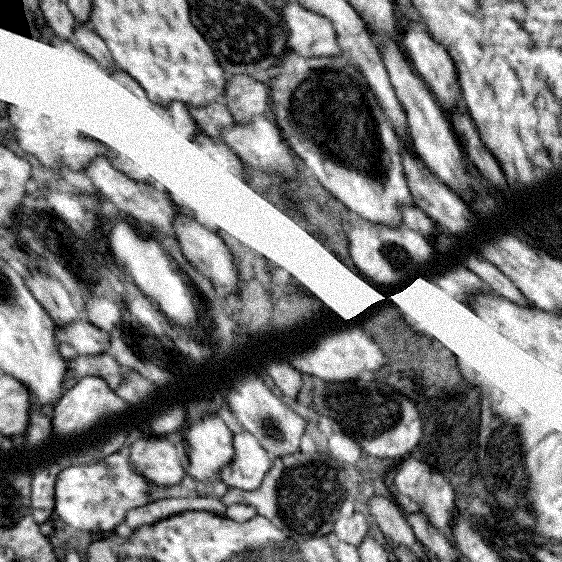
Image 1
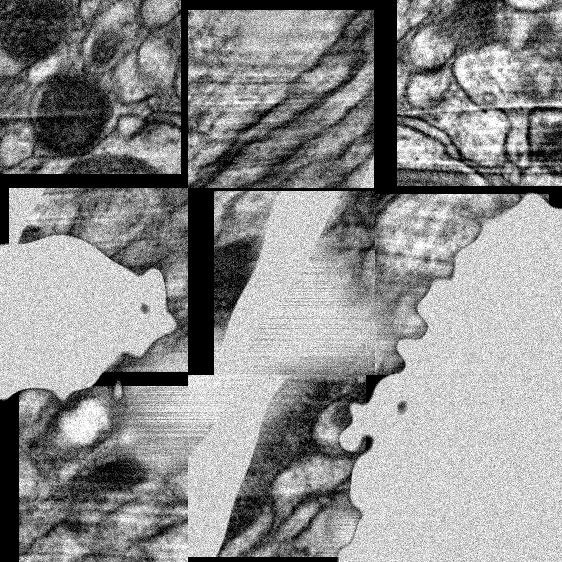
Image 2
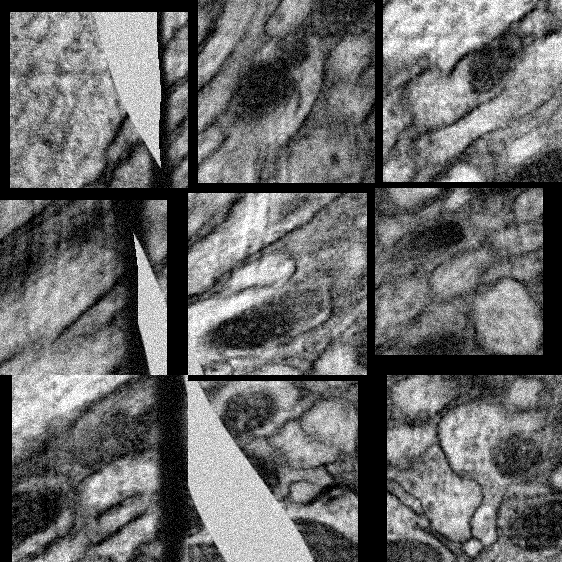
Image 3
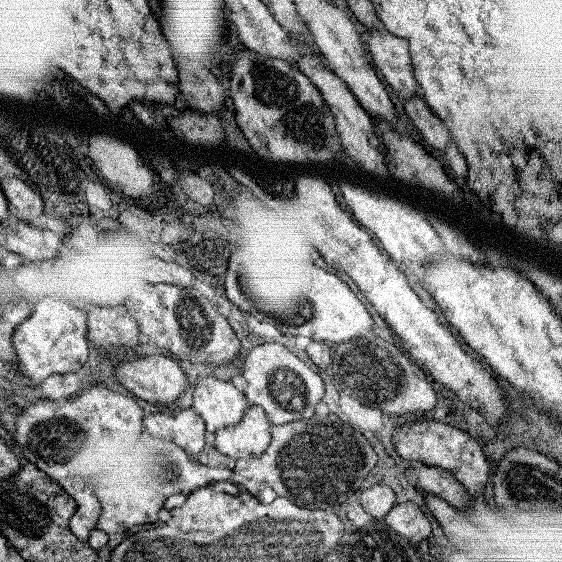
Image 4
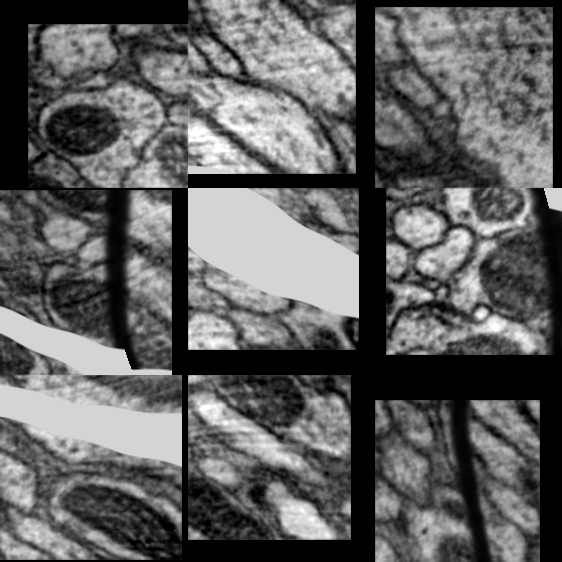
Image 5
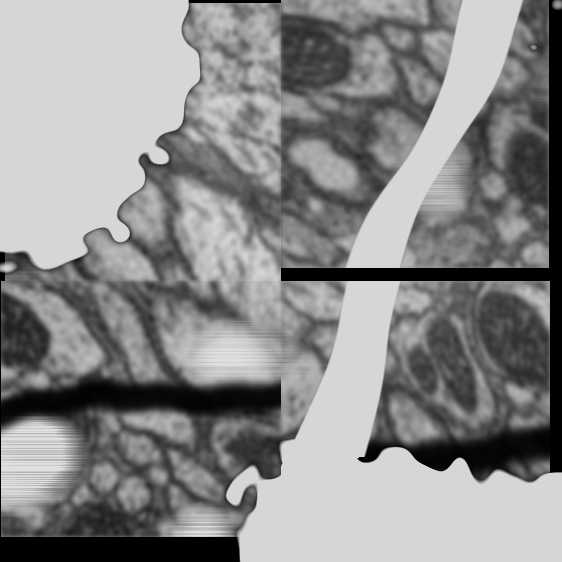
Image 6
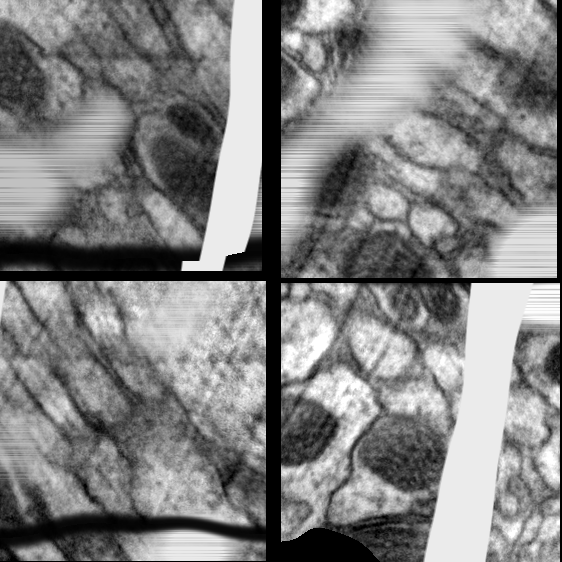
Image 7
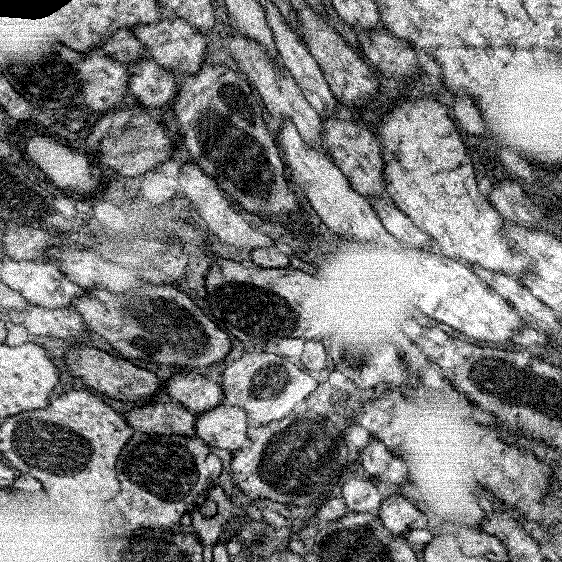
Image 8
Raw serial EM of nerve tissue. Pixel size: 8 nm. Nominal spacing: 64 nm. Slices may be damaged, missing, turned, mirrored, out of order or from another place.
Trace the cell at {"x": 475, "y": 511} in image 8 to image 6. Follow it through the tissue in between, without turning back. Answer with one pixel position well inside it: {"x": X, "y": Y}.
{"x": 184, "y": 469}

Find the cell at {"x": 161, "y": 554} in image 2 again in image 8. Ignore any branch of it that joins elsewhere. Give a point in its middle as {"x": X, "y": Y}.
{"x": 15, "y": 378}

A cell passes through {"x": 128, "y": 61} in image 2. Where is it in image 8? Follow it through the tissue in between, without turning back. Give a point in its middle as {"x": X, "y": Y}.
{"x": 225, "y": 429}

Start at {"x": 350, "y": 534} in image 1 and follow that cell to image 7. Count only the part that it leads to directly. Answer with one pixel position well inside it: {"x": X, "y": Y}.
{"x": 386, "y": 203}

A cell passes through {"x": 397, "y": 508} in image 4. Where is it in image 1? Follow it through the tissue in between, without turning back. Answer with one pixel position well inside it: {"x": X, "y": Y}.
{"x": 375, "y": 559}

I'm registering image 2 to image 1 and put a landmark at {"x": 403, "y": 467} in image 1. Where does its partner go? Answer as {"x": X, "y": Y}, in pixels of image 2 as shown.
{"x": 324, "y": 463}

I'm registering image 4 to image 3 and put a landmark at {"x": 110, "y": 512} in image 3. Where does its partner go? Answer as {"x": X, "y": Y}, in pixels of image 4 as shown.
{"x": 465, "y": 492}

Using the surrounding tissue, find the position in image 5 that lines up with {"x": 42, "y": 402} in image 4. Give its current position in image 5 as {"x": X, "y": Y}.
{"x": 70, "y": 98}

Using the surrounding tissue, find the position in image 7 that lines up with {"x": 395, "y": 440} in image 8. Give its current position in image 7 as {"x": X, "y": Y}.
{"x": 416, "y": 148}

